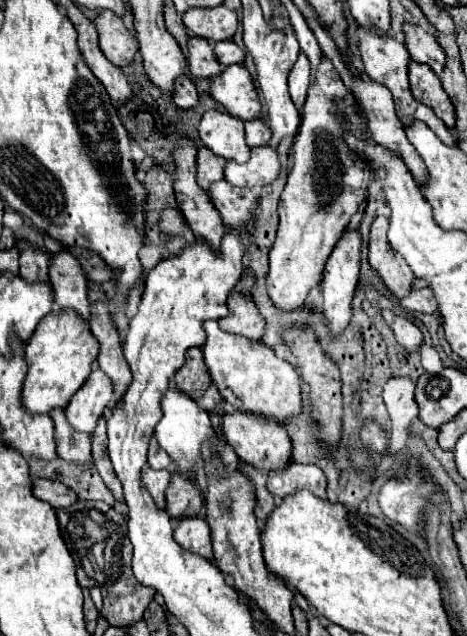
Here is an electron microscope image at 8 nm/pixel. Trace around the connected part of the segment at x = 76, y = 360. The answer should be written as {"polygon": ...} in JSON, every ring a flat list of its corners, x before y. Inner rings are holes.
{"polygon":[[61,311,57,315,49,313,33,337,25,345,27,375,21,391,21,405,27,413,51,413,53,409,65,409,71,397,81,389,91,373,91,363,97,359,99,343,91,335,87,323,71,311]]}

